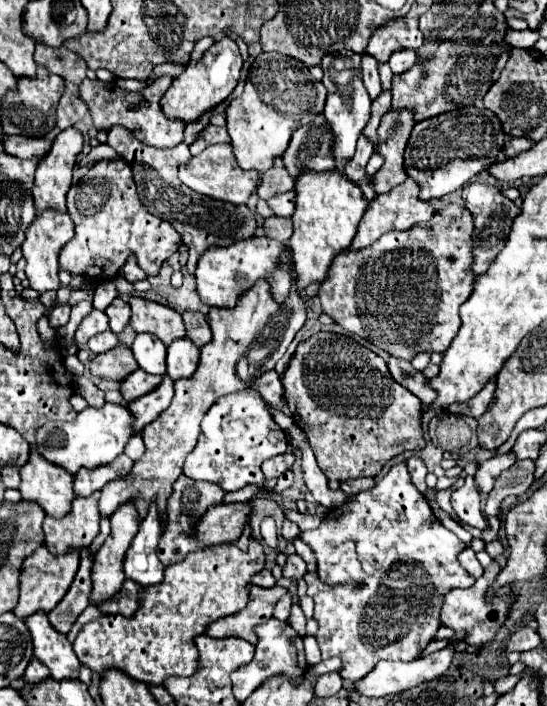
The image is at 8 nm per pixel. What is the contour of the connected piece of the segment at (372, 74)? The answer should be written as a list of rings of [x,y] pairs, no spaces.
[[[362,54],[362,68],[360,68],[360,72],[362,72],[362,80],[364,80],[364,86],[366,86],[368,94],[370,94],[370,98],[376,100],[380,96],[380,92],[382,92],[380,78],[378,78],[378,62],[368,58],[366,54]]]

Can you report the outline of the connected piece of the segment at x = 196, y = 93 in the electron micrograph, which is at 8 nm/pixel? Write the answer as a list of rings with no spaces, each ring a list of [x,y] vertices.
[[[230,38],[218,40],[210,50],[206,50],[206,54],[200,62],[186,66],[182,76],[178,76],[172,82],[172,86],[160,100],[164,116],[170,120],[174,120],[174,118],[182,120],[184,124],[196,122],[204,112],[212,110],[214,106],[218,106],[232,94],[232,90],[236,88],[236,84],[240,80],[240,70],[242,70],[242,58],[238,54],[236,42]]]

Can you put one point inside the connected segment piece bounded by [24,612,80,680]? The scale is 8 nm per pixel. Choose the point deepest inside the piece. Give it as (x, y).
(53, 650)

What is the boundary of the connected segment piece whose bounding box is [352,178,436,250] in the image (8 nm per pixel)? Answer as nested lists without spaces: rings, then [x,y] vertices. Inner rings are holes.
[[[406,178],[402,184],[394,186],[390,192],[374,198],[374,202],[368,206],[364,218],[360,220],[360,226],[358,226],[358,234],[352,242],[352,248],[354,250],[360,250],[364,246],[370,246],[372,242],[376,242],[382,234],[390,232],[390,230],[408,230],[420,222],[426,222],[430,220],[430,216],[436,212],[436,208],[432,208],[430,204],[422,202],[418,198],[420,194],[420,186],[414,178]]]

